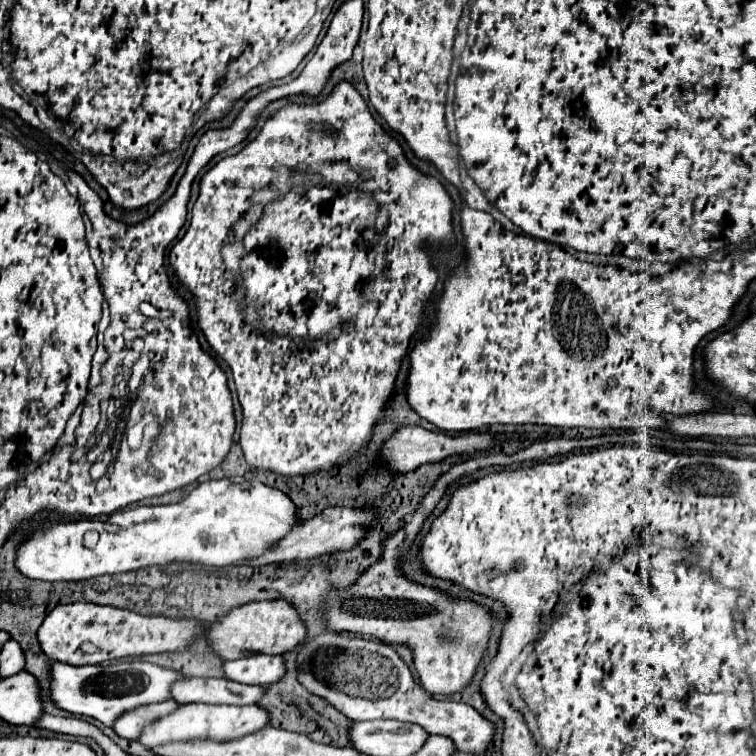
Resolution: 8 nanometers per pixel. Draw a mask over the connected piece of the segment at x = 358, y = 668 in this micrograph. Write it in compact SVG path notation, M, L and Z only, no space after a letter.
M323 633L305 641L299 649L299 679L301 683L333 703L339 711L353 721L371 719L397 719L405 723L417 723L431 735L447 735L453 739L459 751L471 755L485 755L495 735L495 723L485 719L477 709L455 701L437 701L417 685L399 659L395 649L385 643L373 643L365 639L349 639L343 635Z

